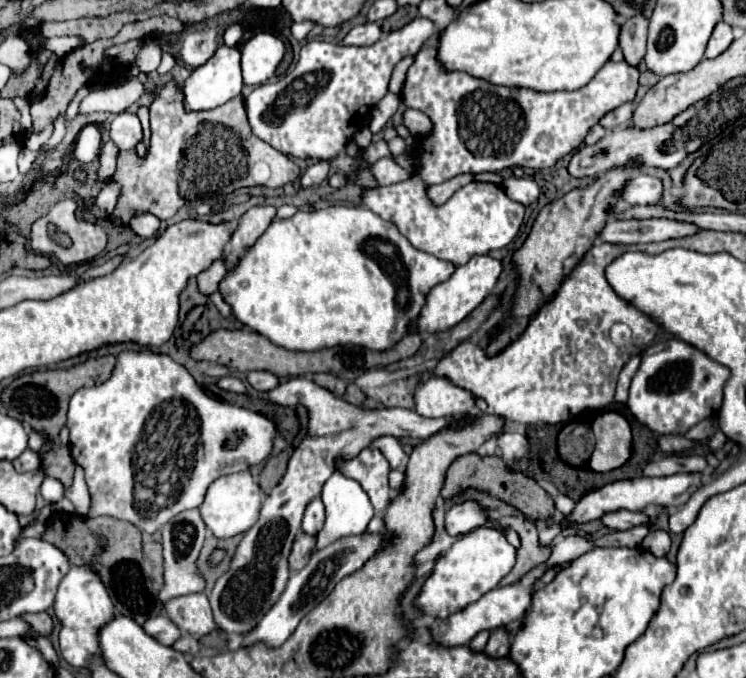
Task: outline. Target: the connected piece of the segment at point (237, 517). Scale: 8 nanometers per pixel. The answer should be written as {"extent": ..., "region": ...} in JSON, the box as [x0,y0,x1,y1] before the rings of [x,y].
{"extent":[199,470,263,538],"region":[[[241,470],[241,472],[217,478],[209,486],[209,490],[205,494],[205,500],[199,506],[199,510],[201,510],[201,516],[203,516],[205,524],[207,524],[207,528],[217,538],[229,538],[229,536],[235,536],[239,532],[249,530],[257,522],[259,510],[261,510],[261,502],[263,502],[261,496],[263,496],[261,486],[255,482],[253,474],[249,470]]]}

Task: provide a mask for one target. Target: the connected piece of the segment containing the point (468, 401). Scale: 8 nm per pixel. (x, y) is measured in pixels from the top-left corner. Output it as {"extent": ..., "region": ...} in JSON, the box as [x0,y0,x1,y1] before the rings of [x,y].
{"extent":[415,374,475,418],"region":[[[431,374],[415,390],[415,412],[425,418],[461,416],[475,406],[473,394],[451,380]]]}

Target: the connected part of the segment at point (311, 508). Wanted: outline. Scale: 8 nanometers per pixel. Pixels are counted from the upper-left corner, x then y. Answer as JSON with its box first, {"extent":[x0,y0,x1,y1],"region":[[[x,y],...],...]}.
{"extent":[303,498,325,536],"region":[[[313,498],[303,514],[303,532],[315,536],[321,530],[323,522],[325,522],[325,506],[321,498]]]}

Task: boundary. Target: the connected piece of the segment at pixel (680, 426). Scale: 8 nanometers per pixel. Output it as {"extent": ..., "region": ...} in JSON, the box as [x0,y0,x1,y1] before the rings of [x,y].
{"extent":[627,338,729,434],"region":[[[679,338],[651,344],[631,382],[627,406],[631,414],[657,434],[685,434],[705,418],[717,416],[729,368]]]}

